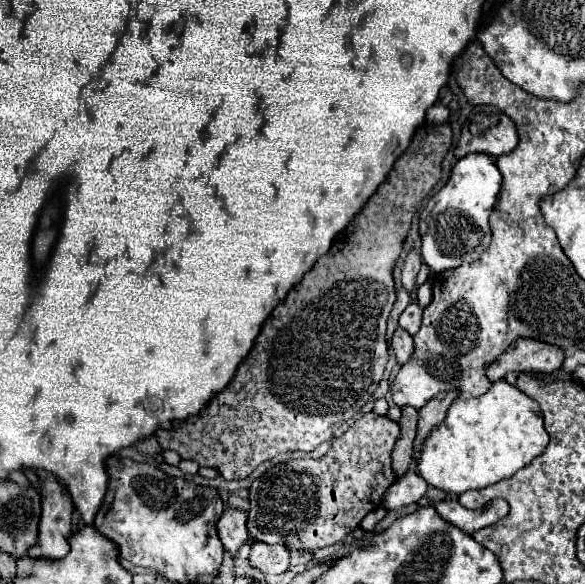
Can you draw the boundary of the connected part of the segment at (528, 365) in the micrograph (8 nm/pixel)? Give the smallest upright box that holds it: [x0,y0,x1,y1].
[485,338,565,382]

